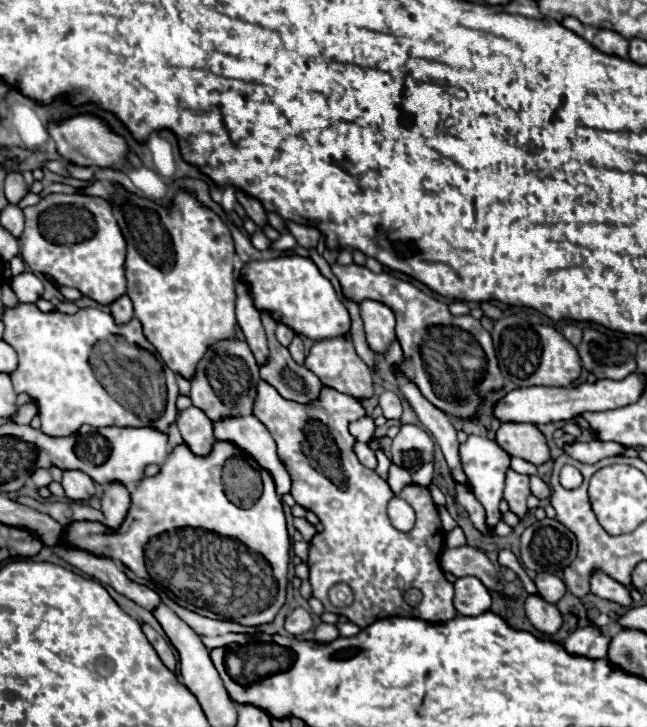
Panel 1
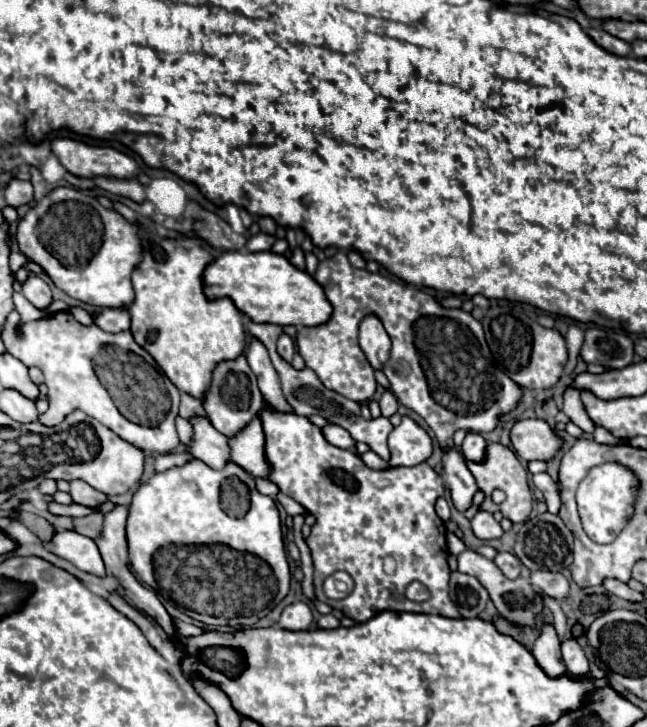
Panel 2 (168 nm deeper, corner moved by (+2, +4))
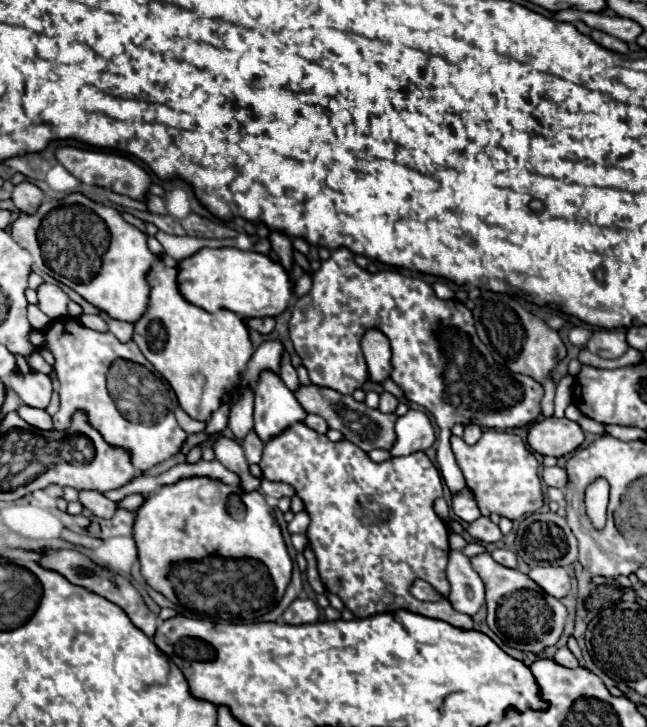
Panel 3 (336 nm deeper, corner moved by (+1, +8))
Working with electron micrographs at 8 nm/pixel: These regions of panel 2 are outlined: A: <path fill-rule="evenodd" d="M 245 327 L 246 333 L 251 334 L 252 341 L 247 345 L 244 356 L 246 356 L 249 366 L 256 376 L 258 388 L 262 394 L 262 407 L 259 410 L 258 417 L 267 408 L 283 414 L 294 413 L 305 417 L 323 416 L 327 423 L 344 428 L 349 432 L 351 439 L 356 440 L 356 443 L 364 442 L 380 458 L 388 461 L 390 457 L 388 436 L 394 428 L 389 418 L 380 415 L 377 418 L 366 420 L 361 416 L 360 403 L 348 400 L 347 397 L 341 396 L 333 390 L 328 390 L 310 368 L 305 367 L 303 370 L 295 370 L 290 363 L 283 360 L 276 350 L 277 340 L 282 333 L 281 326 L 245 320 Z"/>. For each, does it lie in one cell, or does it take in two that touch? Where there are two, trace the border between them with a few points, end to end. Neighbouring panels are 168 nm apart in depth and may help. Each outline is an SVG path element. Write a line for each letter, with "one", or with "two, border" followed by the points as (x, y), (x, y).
A: two, border (252, 337), (254, 336), (266, 349), (267, 355), (279, 378), (282, 393), (294, 412)

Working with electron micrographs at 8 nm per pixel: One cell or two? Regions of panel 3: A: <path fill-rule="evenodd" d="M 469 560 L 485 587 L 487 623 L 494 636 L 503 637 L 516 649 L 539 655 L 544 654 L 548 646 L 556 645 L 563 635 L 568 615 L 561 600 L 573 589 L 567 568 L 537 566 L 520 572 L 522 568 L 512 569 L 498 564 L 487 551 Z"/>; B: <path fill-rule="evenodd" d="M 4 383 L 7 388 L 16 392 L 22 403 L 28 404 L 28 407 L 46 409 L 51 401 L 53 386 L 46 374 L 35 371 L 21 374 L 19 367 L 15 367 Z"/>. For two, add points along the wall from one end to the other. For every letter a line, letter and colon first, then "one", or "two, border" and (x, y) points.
A: two, border (526, 571), (546, 592), (561, 599)
B: one

